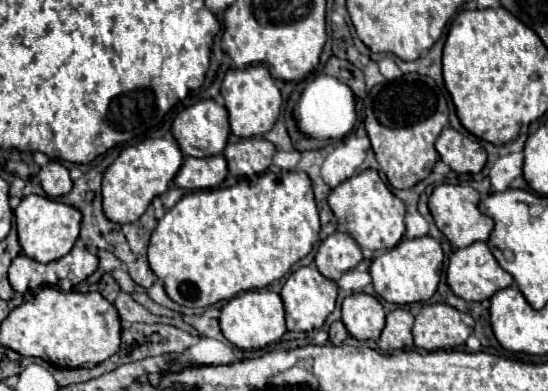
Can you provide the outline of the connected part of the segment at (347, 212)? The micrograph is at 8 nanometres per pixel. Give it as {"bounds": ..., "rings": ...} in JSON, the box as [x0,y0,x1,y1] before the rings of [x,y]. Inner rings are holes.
{"bounds":[328,169,406,253],"rings":[[[366,169],[340,183],[336,189],[332,189],[328,197],[328,205],[336,215],[338,223],[344,225],[344,229],[354,237],[354,241],[362,249],[370,249],[376,253],[394,249],[394,245],[398,245],[406,233],[406,225],[404,225],[406,205],[386,187],[378,171],[374,169]]]}

